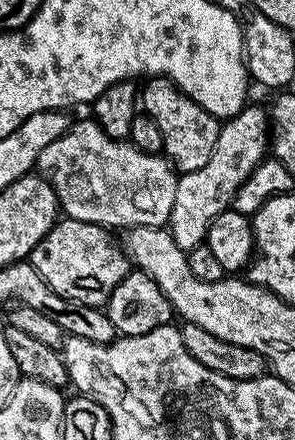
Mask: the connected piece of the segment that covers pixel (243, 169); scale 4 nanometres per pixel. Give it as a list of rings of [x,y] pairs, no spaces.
[[[253,104],[243,106],[235,118],[225,119],[221,123],[216,136],[216,148],[212,148],[212,156],[208,156],[208,164],[204,164],[204,168],[196,168],[196,172],[188,172],[179,177],[176,184],[176,201],[172,204],[168,229],[172,240],[176,240],[176,244],[181,250],[189,252],[197,246],[203,245],[206,230],[212,219],[217,214],[222,214],[225,210],[231,209],[240,184],[244,184],[244,180],[248,180],[248,176],[262,163],[263,158],[267,157],[268,134],[266,138],[266,122],[268,126],[268,114],[265,109],[261,110],[260,107],[253,106]]]

